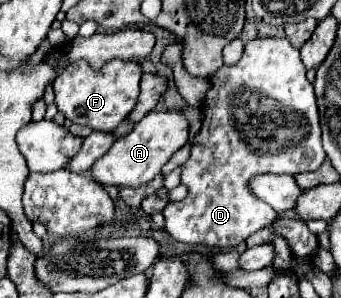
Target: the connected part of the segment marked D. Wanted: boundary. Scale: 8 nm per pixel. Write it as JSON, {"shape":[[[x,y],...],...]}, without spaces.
{"shape":[[[255,38],[255,40],[245,44],[245,52],[243,52],[243,56],[241,56],[241,60],[237,64],[221,66],[213,74],[213,86],[209,86],[207,96],[205,96],[205,104],[203,104],[201,110],[203,110],[203,126],[195,134],[195,138],[191,140],[191,156],[189,156],[189,160],[181,166],[181,184],[187,186],[187,196],[181,202],[165,206],[165,210],[163,210],[165,230],[177,242],[183,242],[183,244],[207,246],[207,248],[235,248],[241,242],[245,242],[251,234],[255,234],[257,230],[269,226],[277,218],[277,212],[269,204],[265,204],[263,200],[257,200],[255,194],[249,190],[249,180],[253,176],[259,176],[259,174],[279,174],[279,170],[317,170],[323,164],[325,152],[323,152],[323,146],[321,146],[321,126],[319,126],[317,100],[315,100],[315,94],[313,94],[313,86],[305,78],[305,70],[303,70],[303,62],[301,62],[299,50],[293,48],[287,38],[263,38],[263,40]]]}

